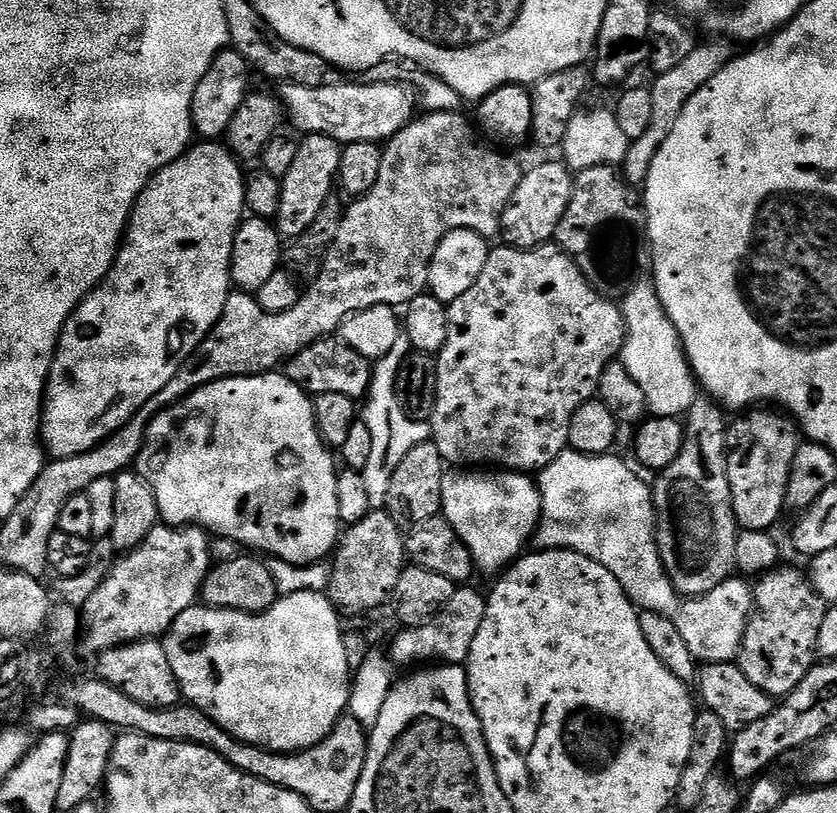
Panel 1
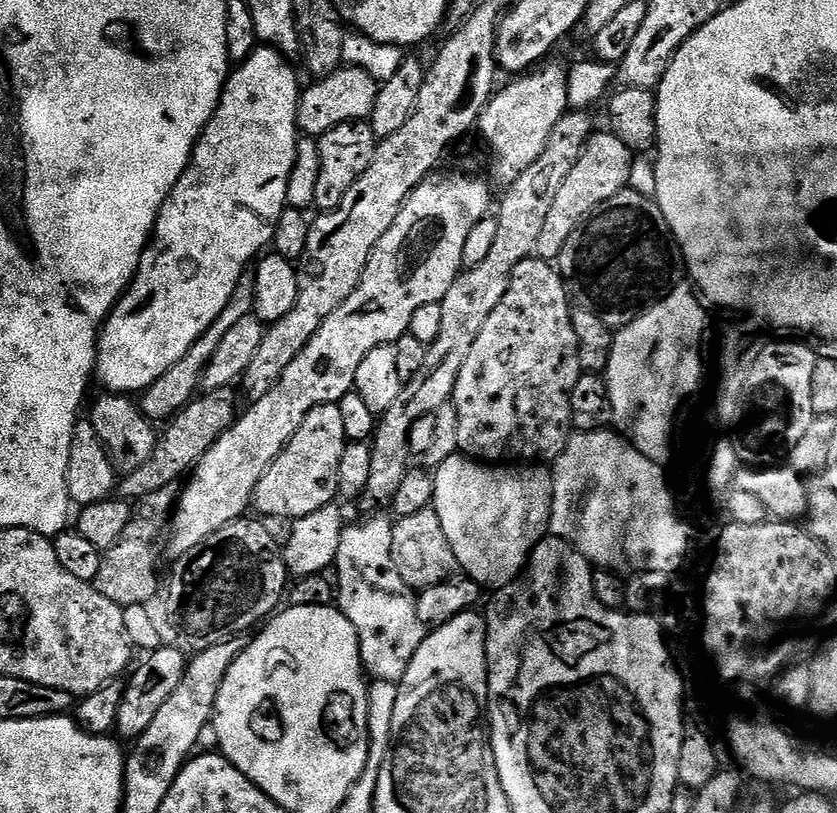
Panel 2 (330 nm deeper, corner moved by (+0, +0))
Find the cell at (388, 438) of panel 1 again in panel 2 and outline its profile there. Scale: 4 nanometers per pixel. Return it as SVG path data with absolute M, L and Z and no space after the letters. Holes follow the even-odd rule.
M370 518L352 526L347 525L341 534L332 568L333 571L336 570L336 606L358 634L360 659L365 671L373 679L397 683L409 671L411 660L418 646L425 640L428 628L417 613L415 591L404 583L393 566L390 540L391 527L380 518Z

